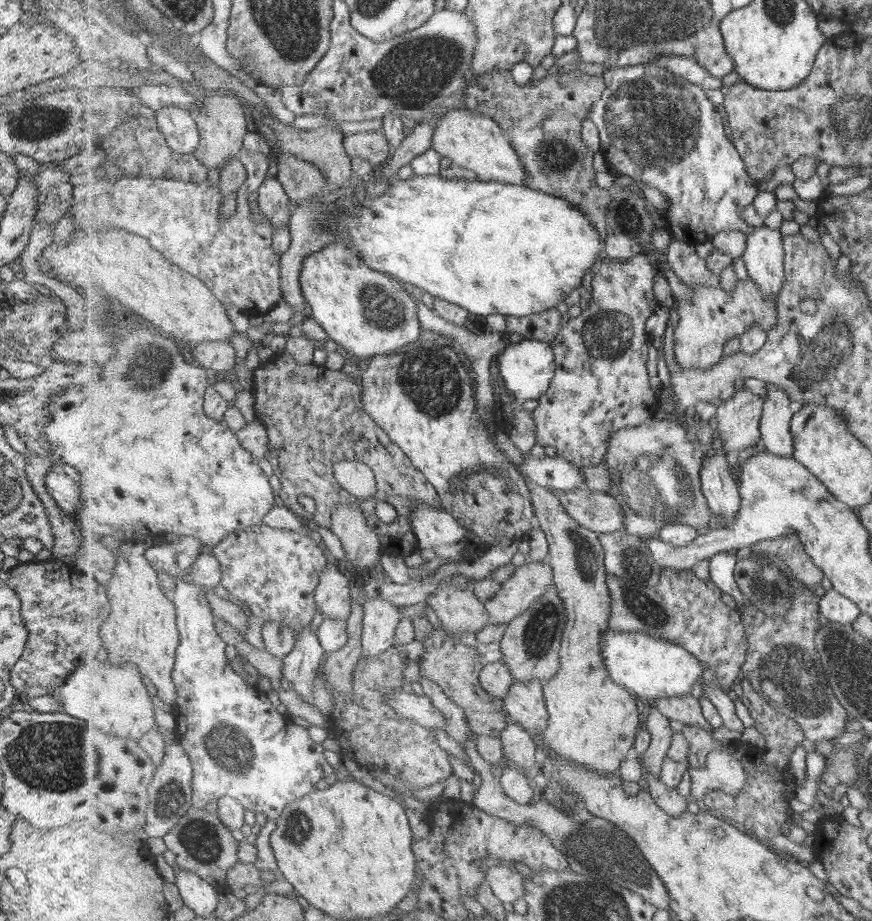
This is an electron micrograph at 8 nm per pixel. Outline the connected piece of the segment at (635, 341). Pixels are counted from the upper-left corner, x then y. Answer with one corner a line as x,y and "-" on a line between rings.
643,254
625,260
605,257
602,263
596,267
595,276
592,280
592,300
589,302
589,307
582,311
578,317
571,318
551,342
556,361
556,376
552,380
550,389
545,396
539,399
538,406
531,412
536,421
536,439
539,445
544,448
554,446
558,450
559,457
573,461
581,467
597,467
607,463
610,470
613,470
611,468
610,445
613,444
612,438
619,434
621,428
637,427
657,415
653,412
653,407
651,407
657,404
657,398
655,398
656,392
653,392
653,388
649,384
649,341
651,341
652,337
646,328
646,324
648,318
659,305
659,301
656,299
655,277
660,271
653,268
649,258

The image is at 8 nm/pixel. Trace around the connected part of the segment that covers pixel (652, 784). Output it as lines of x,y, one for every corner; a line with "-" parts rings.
643,765
643,776
641,776
641,780
647,782
647,787
654,796
656,803
671,816
678,817
687,812
689,798
681,796
677,789
667,786
660,778
649,774
645,765

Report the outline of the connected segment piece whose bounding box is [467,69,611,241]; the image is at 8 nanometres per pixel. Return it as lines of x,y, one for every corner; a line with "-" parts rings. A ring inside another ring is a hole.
500,69
500,72
489,71
481,75
476,80
467,101
472,110
492,116
510,137
511,144
515,147
526,174
528,174
526,186
564,198
570,204
573,203
579,212
589,216
593,226
599,230
602,241
607,236
607,212
611,204
611,194
607,189
597,186
597,176
595,176
597,171
593,168
595,151
586,145
582,137
582,128
585,119
590,116
592,106
601,100
605,89
606,82
603,75
592,76
579,70
569,71
563,75
558,73
546,75
540,81
519,84
515,82
511,70

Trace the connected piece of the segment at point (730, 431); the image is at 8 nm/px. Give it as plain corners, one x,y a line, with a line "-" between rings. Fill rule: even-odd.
749,390
737,391
729,400
721,402
713,417
717,425
717,431
724,442
725,453
732,455
738,450
745,450
755,446
762,439
760,424
762,421
765,400
762,396
755,395

